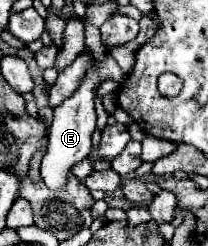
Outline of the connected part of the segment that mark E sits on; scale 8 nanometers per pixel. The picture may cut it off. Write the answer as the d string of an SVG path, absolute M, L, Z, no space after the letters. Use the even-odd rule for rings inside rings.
M105 55L103 61L93 61L89 65L79 89L55 109L55 117L49 127L49 151L43 155L43 161L41 161L41 179L45 181L45 185L49 189L61 189L67 181L69 169L89 155L91 135L95 131L95 121L97 121L93 95L95 95L97 87L109 79L121 83L125 79L125 71L117 65L117 61L111 55Z

